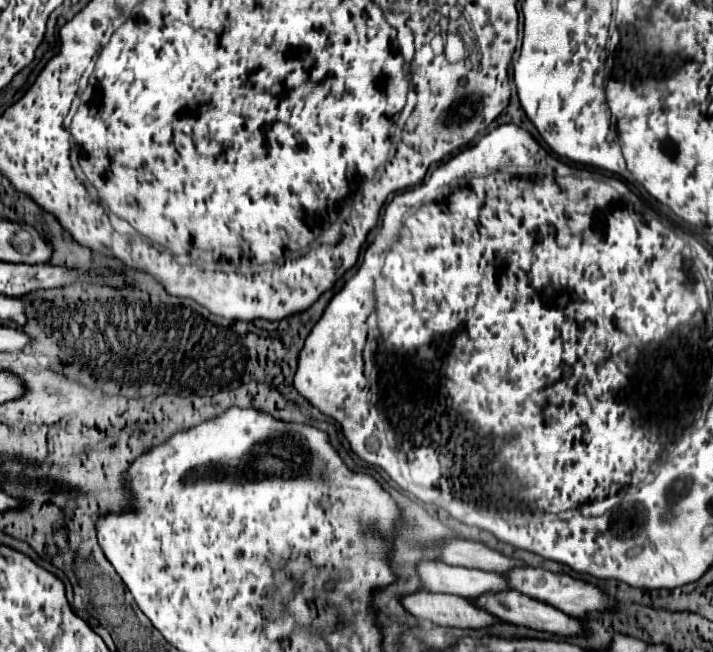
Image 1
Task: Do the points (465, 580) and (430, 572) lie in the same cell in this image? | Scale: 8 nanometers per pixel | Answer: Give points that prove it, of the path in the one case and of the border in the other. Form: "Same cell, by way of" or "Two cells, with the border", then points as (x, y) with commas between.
Same cell, by way of (448, 574)

